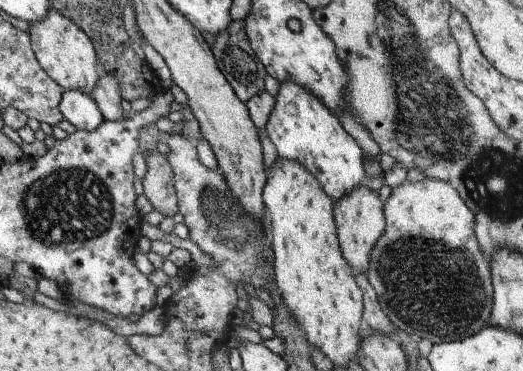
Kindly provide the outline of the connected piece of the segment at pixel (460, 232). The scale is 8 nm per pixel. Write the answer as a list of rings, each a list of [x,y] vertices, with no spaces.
[[[417,180],[417,182],[401,182],[401,184],[391,187],[391,194],[383,203],[384,228],[383,234],[377,238],[375,246],[369,252],[369,264],[365,270],[364,276],[367,278],[369,285],[375,292],[379,308],[383,310],[383,314],[389,318],[393,327],[397,326],[401,332],[411,334],[411,326],[415,328],[415,336],[419,339],[427,339],[433,345],[437,343],[446,343],[449,341],[458,341],[465,337],[471,336],[490,321],[490,311],[492,306],[492,287],[491,276],[489,271],[489,262],[477,244],[475,238],[474,226],[475,220],[471,210],[467,208],[465,202],[459,198],[459,194],[447,183],[441,180]]]

